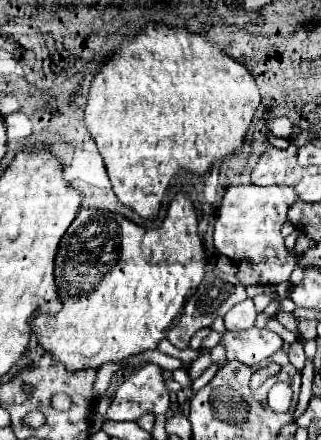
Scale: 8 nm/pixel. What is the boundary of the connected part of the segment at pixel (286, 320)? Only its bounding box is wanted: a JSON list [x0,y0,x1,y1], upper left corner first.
[274,306,298,334]

